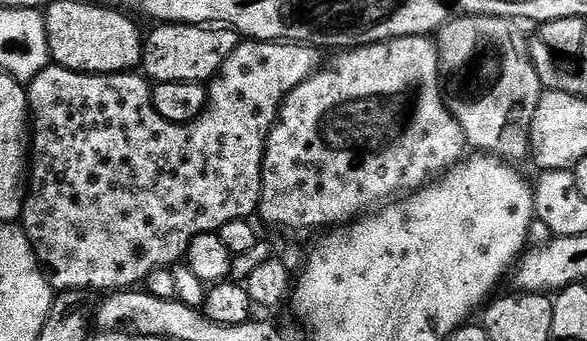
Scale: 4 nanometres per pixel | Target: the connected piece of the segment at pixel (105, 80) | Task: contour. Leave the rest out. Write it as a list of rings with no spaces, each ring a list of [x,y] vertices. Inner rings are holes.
[[[241,41],[234,52],[230,52],[220,73],[207,87],[207,106],[204,107],[203,114],[186,124],[171,123],[170,120],[163,119],[155,110],[149,91],[136,90],[135,73],[83,74],[55,64],[49,64],[42,72],[38,72],[26,86],[30,115],[30,181],[26,186],[22,229],[30,240],[32,251],[36,253],[41,267],[47,268],[46,277],[53,291],[119,292],[139,287],[156,270],[176,266],[187,255],[188,245],[196,236],[215,234],[222,228],[222,224],[230,224],[230,220],[251,219],[260,209],[264,144],[268,141],[268,134],[272,131],[272,125],[280,111],[280,103],[294,88],[298,88],[298,84],[305,82],[314,73],[318,64],[316,54],[317,51],[307,44]]]

